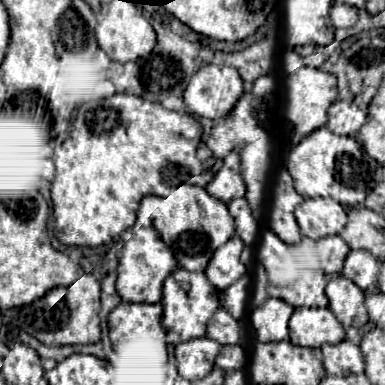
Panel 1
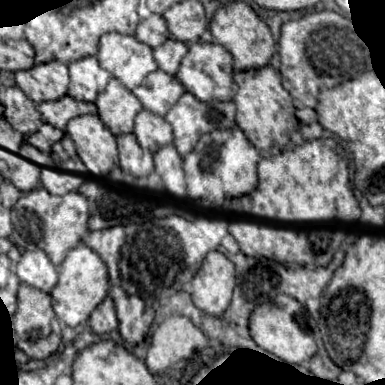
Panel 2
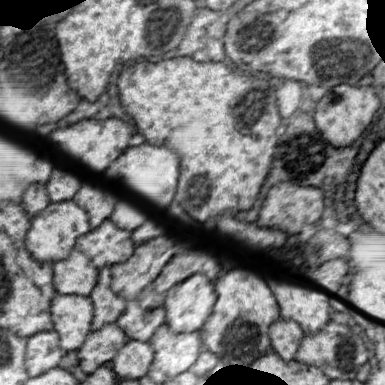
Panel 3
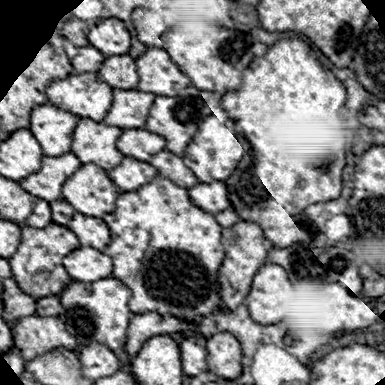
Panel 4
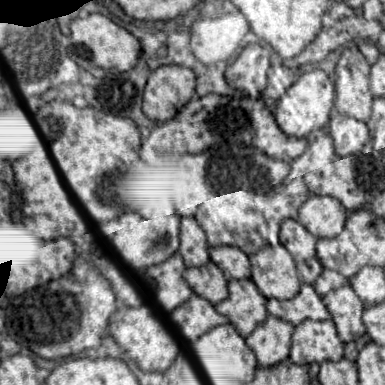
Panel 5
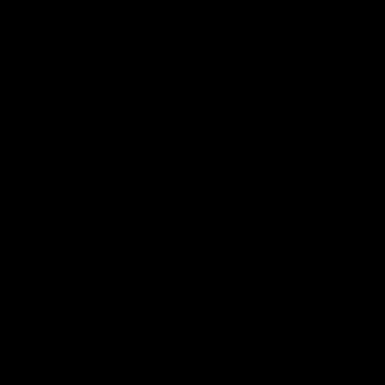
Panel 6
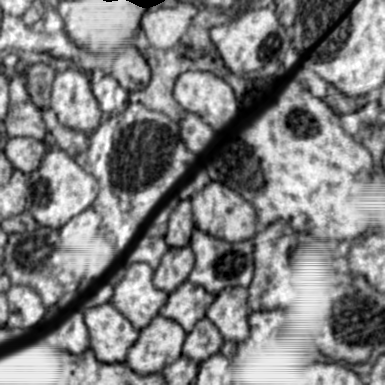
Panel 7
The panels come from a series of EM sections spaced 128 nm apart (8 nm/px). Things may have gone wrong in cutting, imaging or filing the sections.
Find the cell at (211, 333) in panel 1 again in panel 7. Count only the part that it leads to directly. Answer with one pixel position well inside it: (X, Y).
(203, 340)

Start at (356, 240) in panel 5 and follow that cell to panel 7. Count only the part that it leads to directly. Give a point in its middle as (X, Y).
(34, 259)

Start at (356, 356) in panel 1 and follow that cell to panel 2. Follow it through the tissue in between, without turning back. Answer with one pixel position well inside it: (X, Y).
(16, 55)

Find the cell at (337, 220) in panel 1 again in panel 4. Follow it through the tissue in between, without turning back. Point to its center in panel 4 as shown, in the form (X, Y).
(86, 264)

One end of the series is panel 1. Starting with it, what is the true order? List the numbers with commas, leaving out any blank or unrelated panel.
1, 3, 2, 5, 4, 7

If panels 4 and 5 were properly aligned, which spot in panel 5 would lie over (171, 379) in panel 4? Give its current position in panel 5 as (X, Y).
(303, 79)

